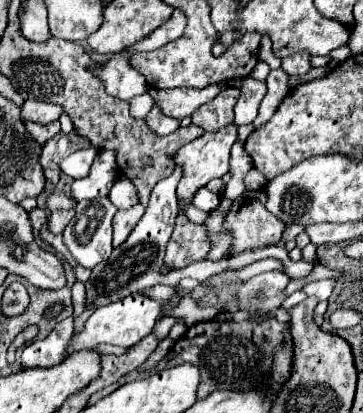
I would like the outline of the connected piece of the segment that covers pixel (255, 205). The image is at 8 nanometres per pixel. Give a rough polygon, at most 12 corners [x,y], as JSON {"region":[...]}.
{"region":[[245,191],[225,219],[231,253],[279,243],[285,225],[265,191]]}

